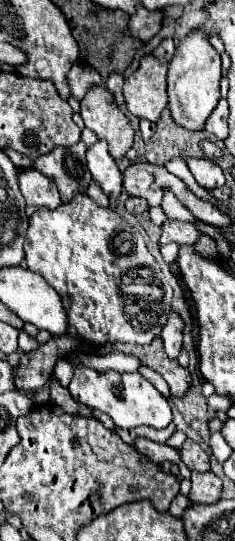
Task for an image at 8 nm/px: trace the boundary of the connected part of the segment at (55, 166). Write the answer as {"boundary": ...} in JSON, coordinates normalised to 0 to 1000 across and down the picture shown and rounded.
{"boundary":[[[340,259],[315,270],[247,270],[213,285],[170,288],[145,299],[145,311],[238,336],[255,366],[306,370],[315,355],[366,355],[391,322],[366,311],[366,266]]]}

